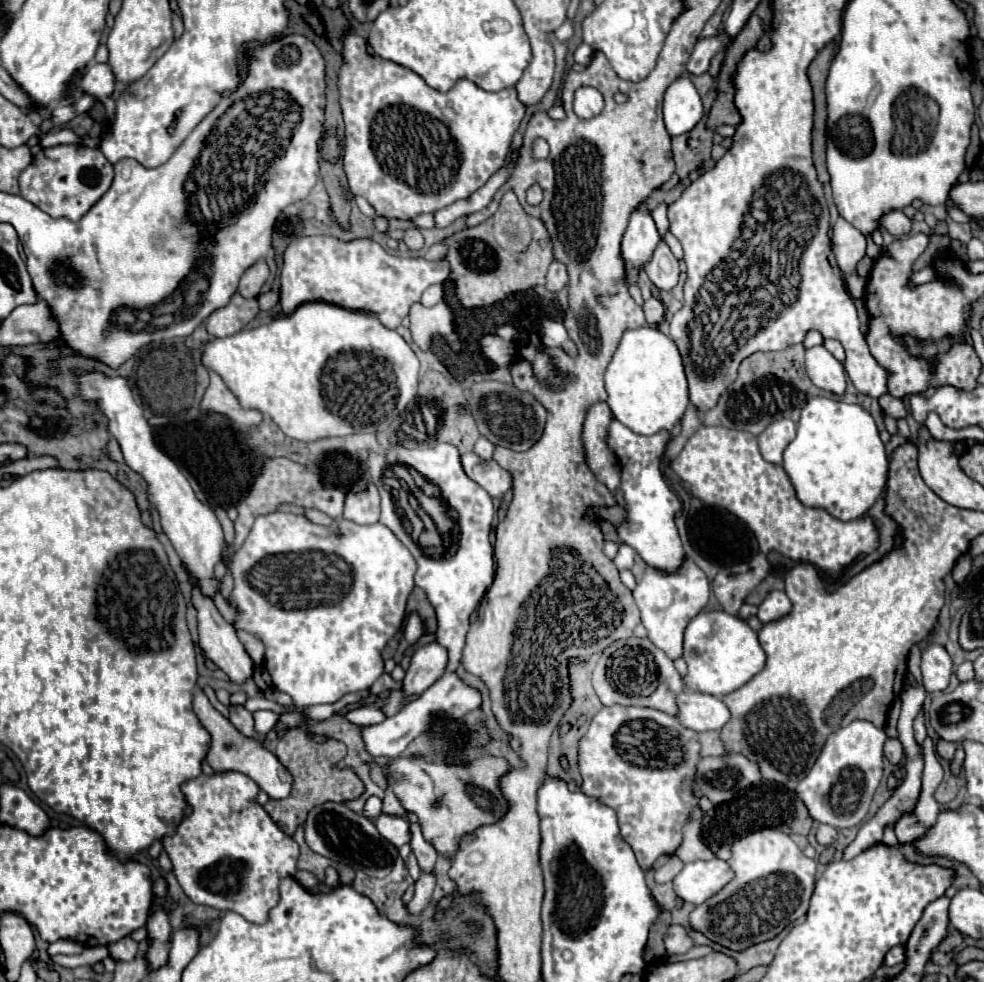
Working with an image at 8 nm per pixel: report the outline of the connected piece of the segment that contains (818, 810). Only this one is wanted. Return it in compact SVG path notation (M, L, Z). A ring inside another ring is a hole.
M852 721L828 737L814 767L796 787L798 797L804 801L814 821L832 827L854 827L862 823L882 779L884 741L884 731L868 721Z

